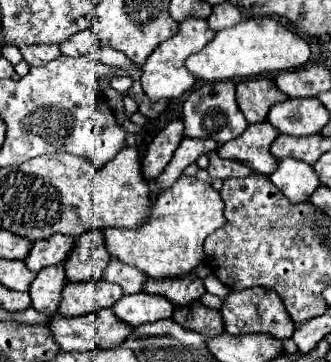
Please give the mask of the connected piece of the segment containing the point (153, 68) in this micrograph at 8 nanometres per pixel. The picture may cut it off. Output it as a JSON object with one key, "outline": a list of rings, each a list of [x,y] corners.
{"outline":[[[186,19],[180,23],[180,29],[172,39],[164,41],[164,43],[160,43],[160,47],[156,47],[156,51],[142,65],[142,77],[140,77],[142,89],[150,97],[150,101],[176,99],[184,91],[194,87],[196,77],[184,67],[184,61],[188,55],[200,51],[206,43],[210,43],[212,37],[214,37],[214,31],[208,27],[208,23],[204,19]]]}

